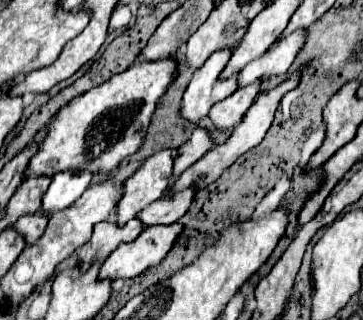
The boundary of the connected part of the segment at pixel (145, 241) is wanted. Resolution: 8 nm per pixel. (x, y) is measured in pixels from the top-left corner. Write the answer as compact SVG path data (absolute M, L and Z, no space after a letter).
M156 225L146 227L136 241L120 243L112 255L102 263L100 277L136 277L152 265L158 265L166 253L172 249L176 237L182 233L184 225Z

